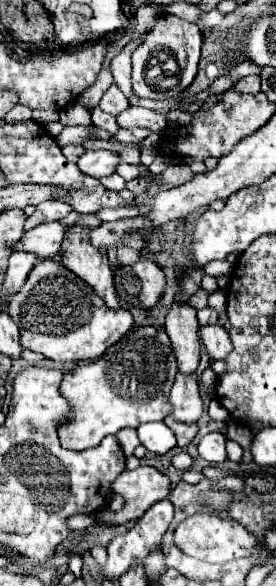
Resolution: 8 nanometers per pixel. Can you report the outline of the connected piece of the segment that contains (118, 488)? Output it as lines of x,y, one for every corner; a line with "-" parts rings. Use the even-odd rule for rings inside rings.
139,466
137,470
123,470
113,482
111,492
125,498
125,508
115,515
96,517
98,523
122,525
139,520
155,502
169,496
171,480
153,466

